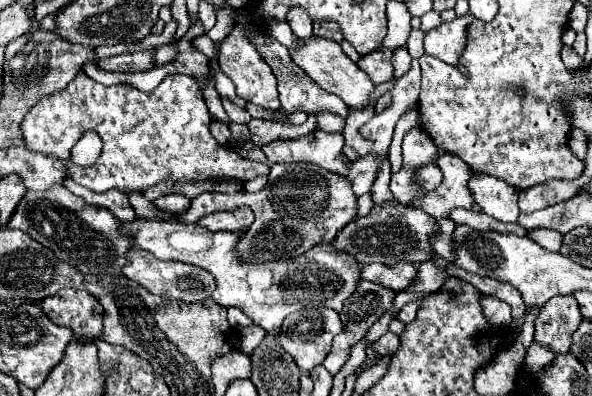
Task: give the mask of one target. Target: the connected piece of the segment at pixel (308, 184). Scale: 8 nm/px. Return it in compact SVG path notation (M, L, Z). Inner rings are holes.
M272 164L268 174L268 184L260 192L238 192L238 194L220 194L206 192L192 200L190 208L182 214L176 214L176 222L185 224L198 220L214 210L234 210L250 206L254 210L256 220L242 236L238 244L238 252L246 262L266 262L266 260L288 260L296 258L308 248L324 240L332 240L352 218L356 218L356 196L344 180L344 176L336 176L316 164Z

